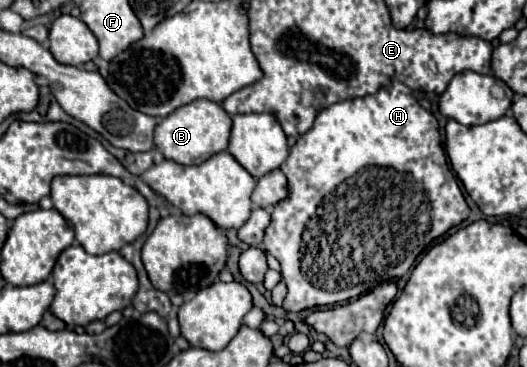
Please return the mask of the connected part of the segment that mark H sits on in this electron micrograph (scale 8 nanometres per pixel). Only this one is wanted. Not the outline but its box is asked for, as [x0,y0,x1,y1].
[264,82,470,312]

